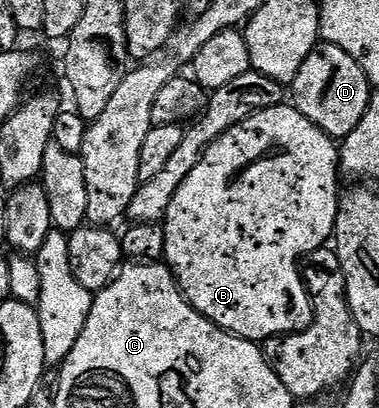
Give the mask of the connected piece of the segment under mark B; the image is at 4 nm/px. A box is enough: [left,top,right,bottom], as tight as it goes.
[164,104,340,343]

